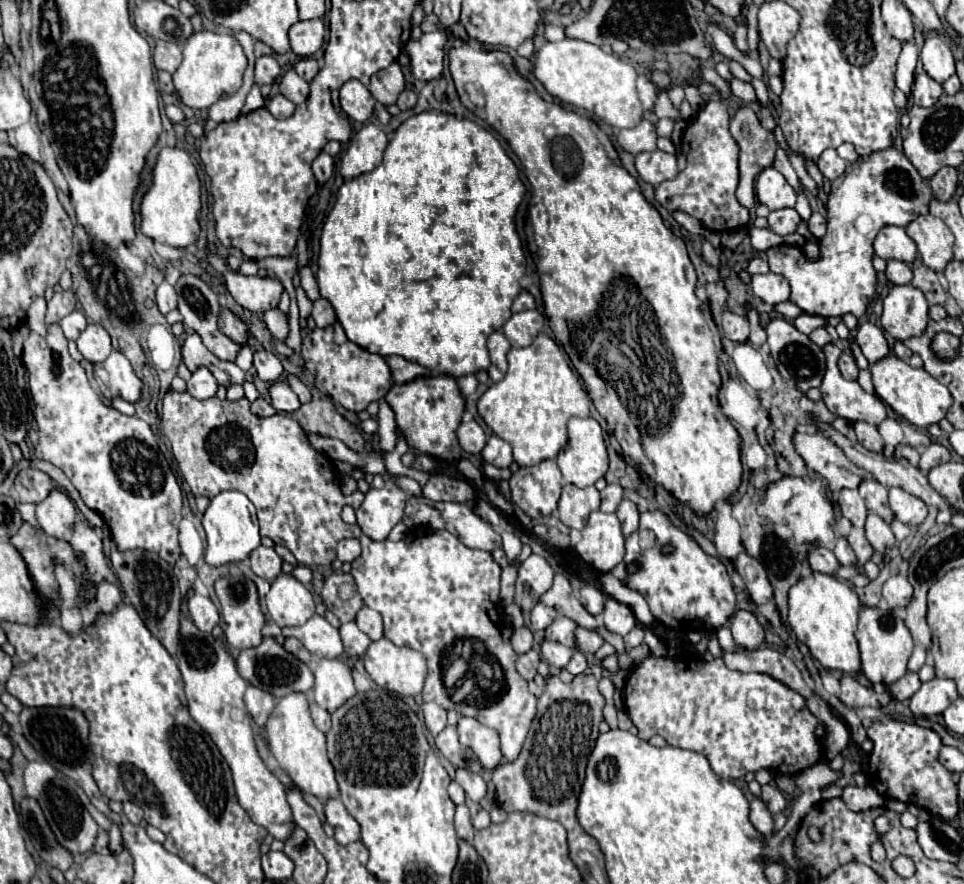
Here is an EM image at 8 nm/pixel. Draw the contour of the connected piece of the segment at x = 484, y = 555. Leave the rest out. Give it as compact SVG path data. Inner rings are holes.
M412 529L412 531L408 531L408 533L406 533L406 537L404 537L402 541L396 541L396 543L394 543L394 541L380 541L380 543L378 543L378 541L372 541L370 537L362 535L362 537L360 537L360 543L362 543L362 555L360 555L358 559L354 559L354 561L352 561L352 571L350 571L350 573L352 573L352 577L356 579L356 587L358 587L358 593L360 593L362 601L364 601L364 605L368 605L370 609L374 609L374 611L378 611L378 613L382 615L382 619L384 619L384 637L388 637L388 639L390 639L390 641L392 641L394 645L408 645L408 647L412 647L412 649L420 651L420 653L422 653L422 655L426 657L426 661L428 661L428 677L426 677L426 683L424 683L424 691L422 691L422 693L424 693L424 701L436 701L436 703L438 703L438 705L442 705L444 709L454 709L454 711L458 711L458 713L462 713L462 715L468 715L468 717L474 717L474 719L478 719L478 721L480 721L482 725L486 725L486 727L490 727L490 729L496 729L496 731L498 731L498 735L500 735L500 743L502 743L502 755L506 757L506 761L508 761L508 763L516 761L516 759L518 759L518 755L520 755L520 751L522 751L524 739L526 739L526 735L528 735L530 723L532 723L532 719L534 719L534 715L536 715L536 697L534 697L534 695L532 695L532 693L528 691L528 683L526 683L526 681L524 681L524 679L522 679L522 677L518 675L518 671L516 671L516 667L514 667L514 659L516 659L516 653L514 653L514 649L510 647L510 631L512 631L512 629L510 629L508 625L504 625L504 621L502 621L502 615L500 615L500 611L496 609L496 605L494 605L494 603L492 603L492 599L490 599L490 595L498 595L498 593L500 593L500 573L502 573L500 565L498 565L498 563L494 561L494 557L492 557L492 553L488 553L488 551L480 551L480 549L470 549L470 547L462 545L462 543L460 543L460 541L458 541L458 539L456 539L456 537L454 537L454 535L450 533L450 531L446 531L446 529L440 529L440 531L434 531L434 529ZM460 637L476 639L476 643L478 643L478 657L474 659L474 669L476 669L476 687L474 687L472 695L470 695L470 697L466 697L466 699L464 699L462 703L454 703L454 701L452 701L452 697L450 697L450 693L448 693L448 689L446 689L446 687L442 687L442 685L444 685L444 671L442 671L442 659L444 659L446 651L448 651L448 649L452 649L454 641L456 641L456 639L460 639Z

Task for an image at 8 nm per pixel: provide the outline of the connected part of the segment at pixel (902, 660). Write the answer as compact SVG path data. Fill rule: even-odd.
M862 607L860 613L862 613L862 619L858 615L856 641L858 641L858 647L860 647L862 673L874 685L876 683L890 685L906 673L906 663L908 663L910 651L914 647L912 635L910 635L908 627L904 625L902 617L894 615L892 611L882 611L878 607Z

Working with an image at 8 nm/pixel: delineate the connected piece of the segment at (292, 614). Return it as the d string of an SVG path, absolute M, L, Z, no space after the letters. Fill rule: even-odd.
M280 573L266 595L268 613L278 627L294 627L306 623L314 615L312 593L292 575Z

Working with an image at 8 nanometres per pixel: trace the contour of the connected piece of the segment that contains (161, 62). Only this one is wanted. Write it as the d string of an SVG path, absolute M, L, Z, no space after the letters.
M158 41L152 57L154 57L156 69L164 69L168 73L174 73L178 69L178 65L182 63L182 51L180 51L180 47L176 43Z

